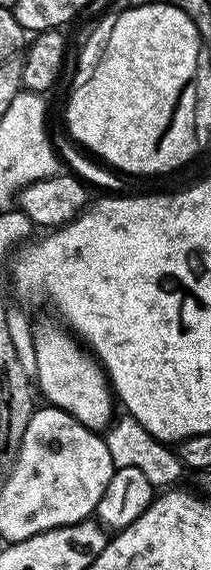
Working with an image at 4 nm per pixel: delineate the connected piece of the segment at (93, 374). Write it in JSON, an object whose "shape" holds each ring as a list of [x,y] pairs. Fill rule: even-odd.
{"shape":[[[45,322],[33,330],[33,362],[37,365],[35,370],[35,386],[38,391],[45,393],[44,401],[50,406],[57,406],[63,412],[75,416],[79,424],[89,430],[104,431],[114,421],[113,406],[115,395],[105,377],[105,370],[101,363],[93,357],[92,353],[64,325],[56,326],[53,322]]]}

